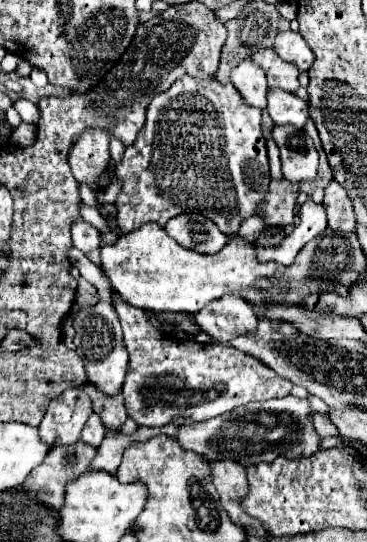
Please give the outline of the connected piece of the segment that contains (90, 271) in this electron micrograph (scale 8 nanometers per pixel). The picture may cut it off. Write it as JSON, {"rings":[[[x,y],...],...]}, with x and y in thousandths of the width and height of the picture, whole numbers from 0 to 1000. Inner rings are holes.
{"rings":[[[199,459],[193,463],[193,485],[221,500],[226,515],[248,518],[264,530],[264,541],[270,541],[270,555],[253,566],[215,570],[204,577],[204,585],[199,585],[199,603],[204,603],[204,625],[199,625],[199,633],[210,640],[204,648],[232,666],[237,703],[248,703],[253,710],[264,710],[292,729],[313,729],[313,725],[330,721],[330,710],[341,703],[346,673],[351,673],[351,651],[341,644],[335,614],[330,614],[330,596],[324,596],[319,574],[308,566],[302,518],[292,515],[292,507],[281,504],[281,496],[270,489],[259,489],[221,459]]]}

